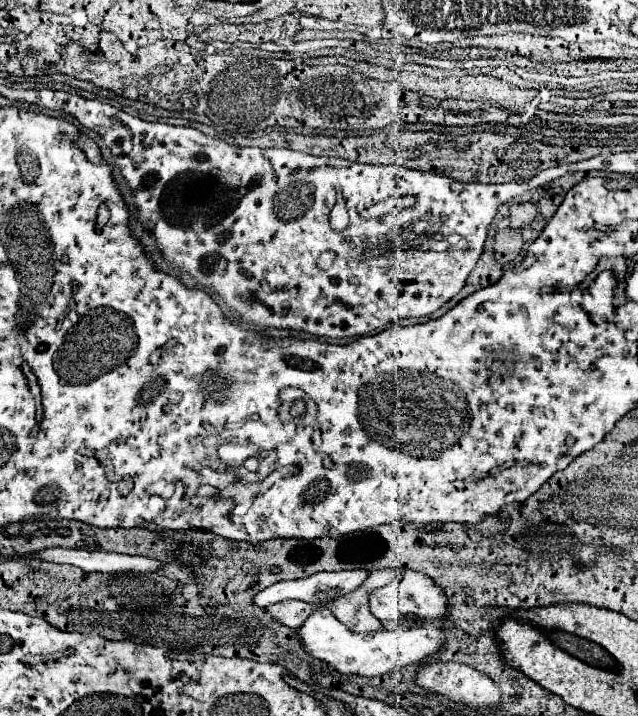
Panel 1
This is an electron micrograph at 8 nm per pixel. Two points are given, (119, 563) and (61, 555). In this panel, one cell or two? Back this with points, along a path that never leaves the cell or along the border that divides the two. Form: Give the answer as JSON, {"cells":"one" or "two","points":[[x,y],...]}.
{"cells":"one","points":[[90,562]]}

